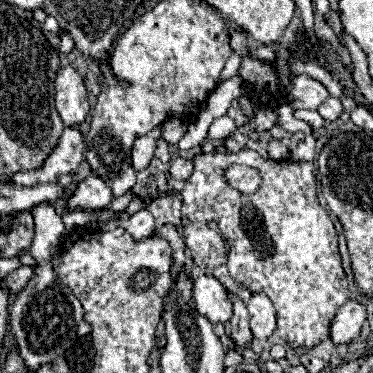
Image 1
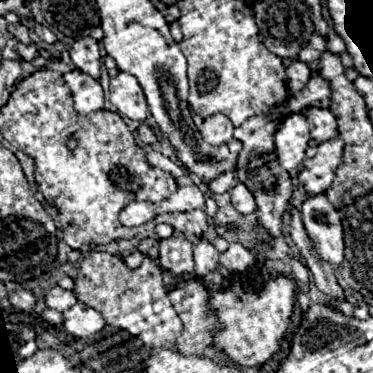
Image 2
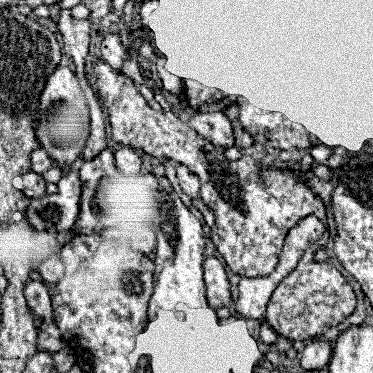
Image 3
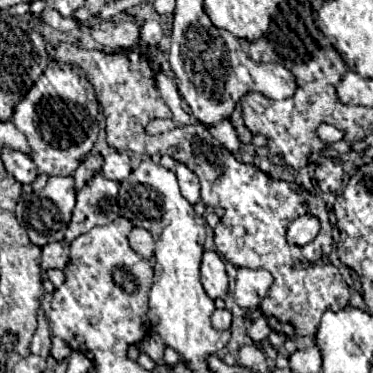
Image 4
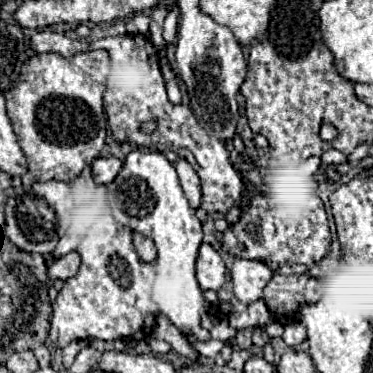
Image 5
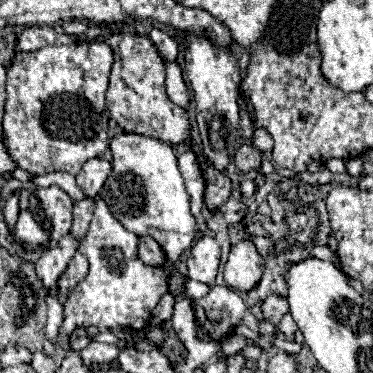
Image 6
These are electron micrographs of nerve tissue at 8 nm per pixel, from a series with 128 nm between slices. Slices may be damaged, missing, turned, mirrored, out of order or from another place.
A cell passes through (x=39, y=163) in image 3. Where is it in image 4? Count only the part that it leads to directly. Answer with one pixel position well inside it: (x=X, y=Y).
(x=2, y=134)

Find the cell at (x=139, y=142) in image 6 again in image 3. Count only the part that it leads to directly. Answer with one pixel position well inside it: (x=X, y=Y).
(x=179, y=267)

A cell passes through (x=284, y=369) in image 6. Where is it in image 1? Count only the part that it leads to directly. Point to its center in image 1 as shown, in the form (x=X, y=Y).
(x=348, y=323)

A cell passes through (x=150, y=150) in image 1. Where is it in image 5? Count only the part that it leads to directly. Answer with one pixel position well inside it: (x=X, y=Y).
(x=105, y=169)

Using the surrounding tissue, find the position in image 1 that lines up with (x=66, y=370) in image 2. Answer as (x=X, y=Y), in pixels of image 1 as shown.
(x=355, y=46)

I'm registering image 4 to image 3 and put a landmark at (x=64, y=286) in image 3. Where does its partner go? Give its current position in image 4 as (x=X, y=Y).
(x=64, y=286)

